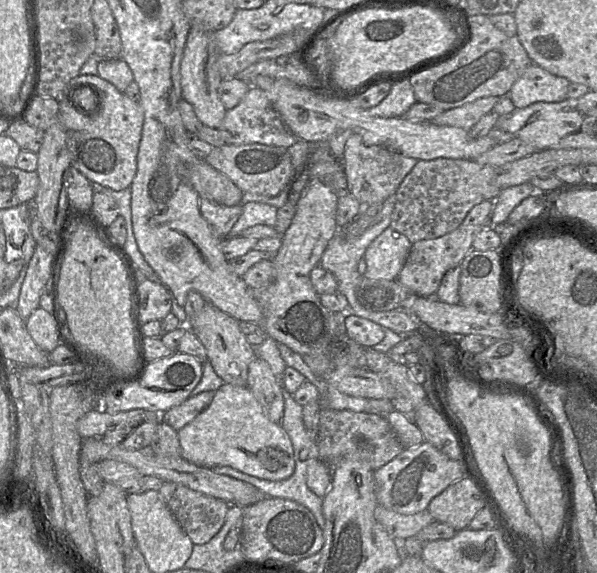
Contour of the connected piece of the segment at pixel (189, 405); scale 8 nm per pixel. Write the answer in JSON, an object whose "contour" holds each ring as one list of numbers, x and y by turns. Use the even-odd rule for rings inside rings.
{"contour":[[204,391,196,396,190,396,181,404,162,413,161,421,178,432,211,403,214,394,213,391]]}

